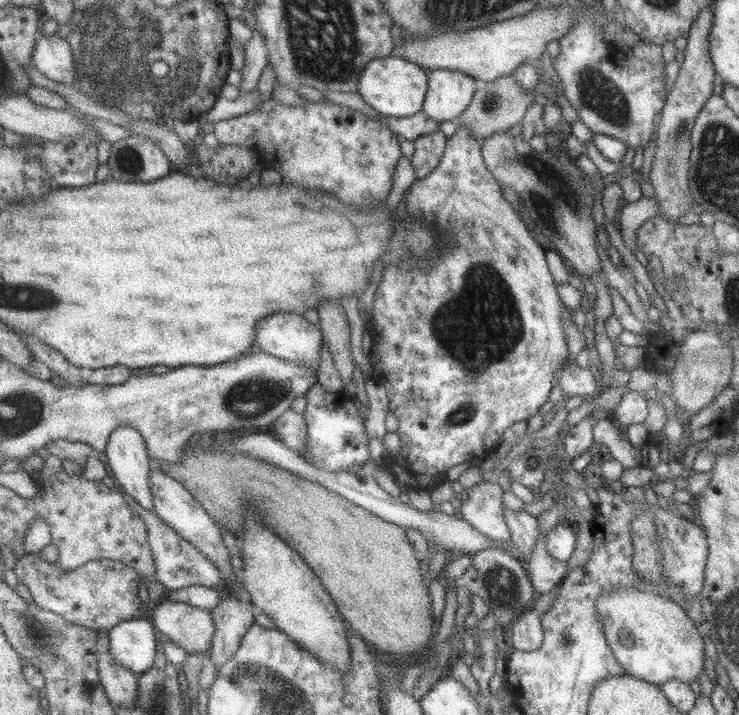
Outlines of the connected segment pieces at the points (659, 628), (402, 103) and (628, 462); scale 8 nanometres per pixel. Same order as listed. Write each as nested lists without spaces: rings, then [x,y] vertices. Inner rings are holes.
[[[616,587],[606,595],[598,596],[594,602],[594,609],[607,646],[617,664],[628,676],[657,686],[669,680],[687,684],[695,682],[695,679],[699,680],[704,662],[701,626],[687,617],[684,610],[667,596],[656,595],[649,587]]]
[[[404,57],[373,59],[363,71],[358,92],[364,102],[385,116],[407,117],[421,111],[429,90],[425,68]]]
[[[610,419],[595,421],[592,442],[599,444],[605,455],[611,456],[625,470],[638,467],[641,463],[640,450],[632,447],[623,436],[623,430]]]

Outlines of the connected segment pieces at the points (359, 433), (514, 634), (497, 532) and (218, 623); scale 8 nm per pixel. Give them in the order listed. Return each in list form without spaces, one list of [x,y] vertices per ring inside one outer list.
[[[315,383],[306,397],[308,407],[304,417],[308,424],[306,447],[300,456],[311,465],[327,472],[353,471],[355,467],[364,467],[371,459],[369,452],[370,436],[366,433],[366,418],[361,417],[355,398],[345,390],[330,392],[321,384]]]
[[[531,607],[517,617],[509,626],[511,631],[511,646],[518,651],[535,650],[542,641],[543,631],[540,614]]]
[[[479,481],[466,489],[467,500],[461,502],[461,518],[477,532],[494,541],[509,541],[504,508],[501,502],[502,489],[495,482]]]
[[[226,593],[224,601],[212,610],[213,620],[215,621],[215,634],[210,648],[211,659],[217,666],[217,671],[221,666],[229,663],[229,660],[237,654],[237,651],[242,646],[244,636],[255,622],[254,614],[257,612],[257,606],[251,601],[251,598],[234,598],[229,593]]]

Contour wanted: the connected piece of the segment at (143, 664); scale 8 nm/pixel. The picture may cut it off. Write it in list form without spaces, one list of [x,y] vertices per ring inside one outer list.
[[[142,616],[123,621],[110,630],[110,653],[115,662],[125,666],[135,675],[141,676],[155,665],[156,655],[159,647],[157,646],[157,634],[155,634],[155,625]]]

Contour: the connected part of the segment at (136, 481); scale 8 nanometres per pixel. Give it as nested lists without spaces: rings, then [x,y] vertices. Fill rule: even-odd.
[[[120,426],[108,440],[108,447],[105,452],[117,484],[123,487],[124,491],[130,494],[144,509],[154,511],[156,504],[150,483],[153,458],[150,456],[148,444],[142,432],[133,426]]]

